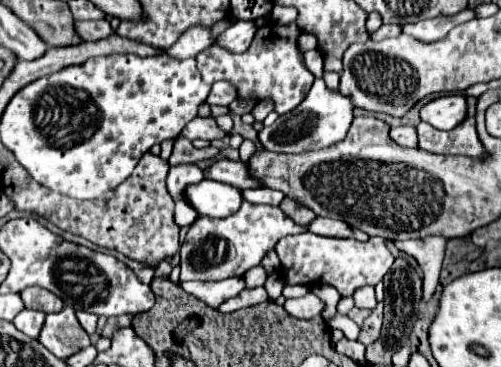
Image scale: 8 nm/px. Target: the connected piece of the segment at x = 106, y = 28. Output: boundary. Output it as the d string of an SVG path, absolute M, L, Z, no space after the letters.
M95 20L95 22L75 22L75 30L83 40L103 40L113 34L109 20Z

